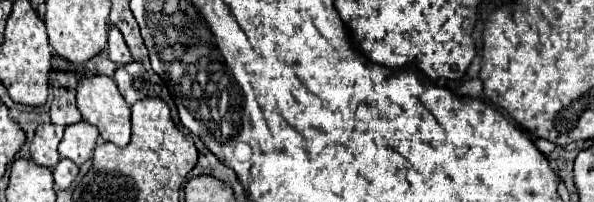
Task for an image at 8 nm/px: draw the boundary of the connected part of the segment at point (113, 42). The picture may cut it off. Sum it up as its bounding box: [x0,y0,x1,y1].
[108,26,132,64]

